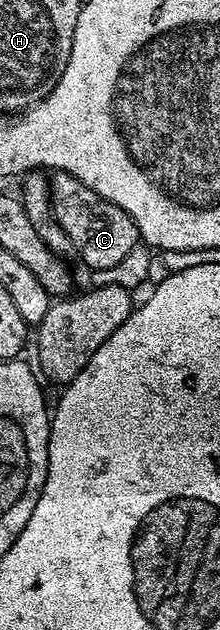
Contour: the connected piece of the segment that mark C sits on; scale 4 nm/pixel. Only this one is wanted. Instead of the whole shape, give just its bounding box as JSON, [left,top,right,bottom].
[50,170,141,269]

